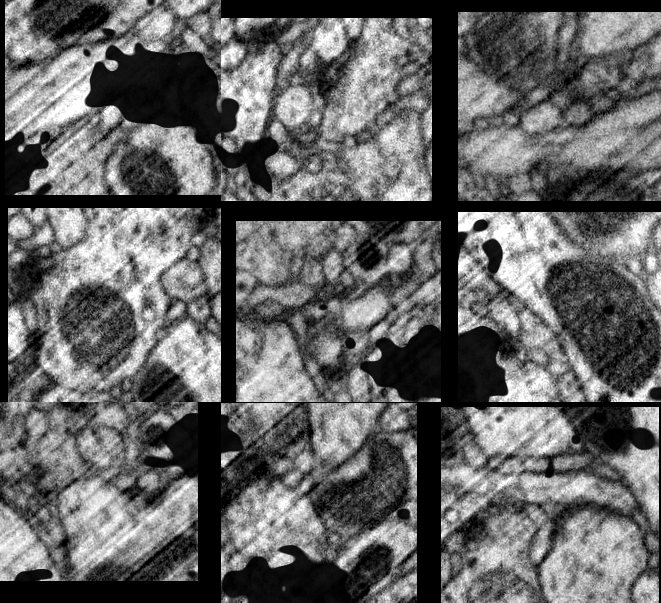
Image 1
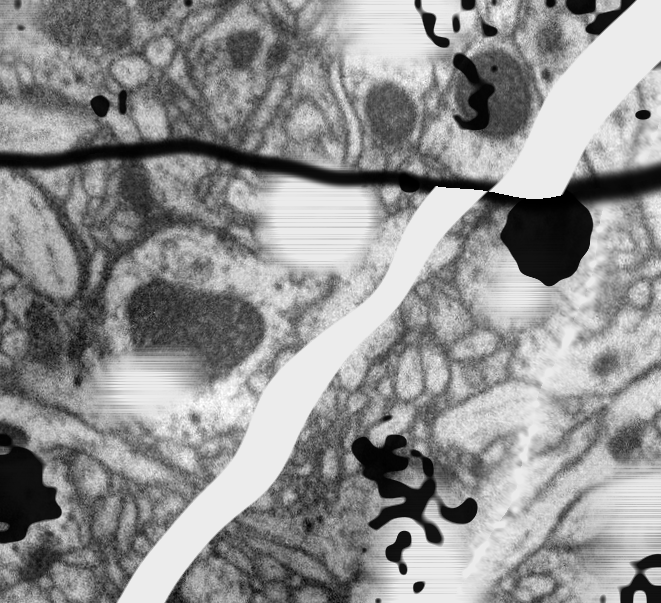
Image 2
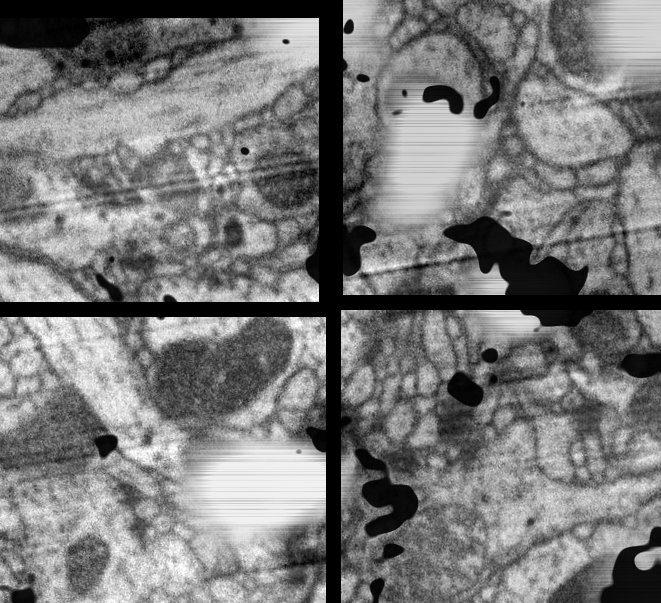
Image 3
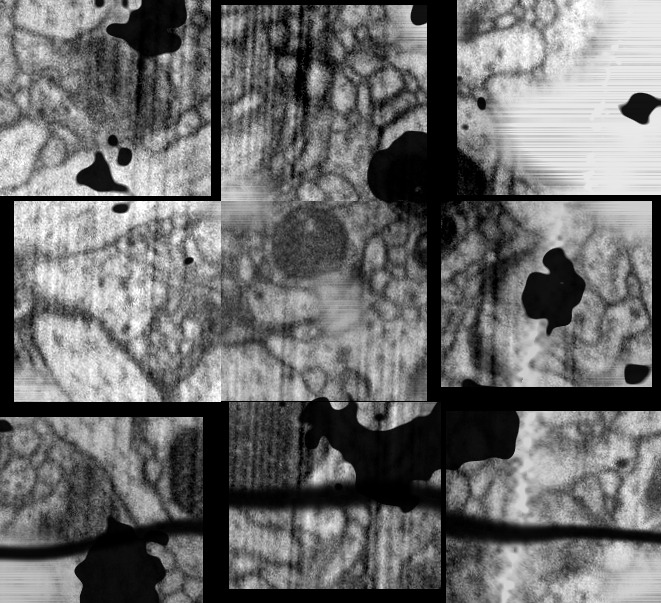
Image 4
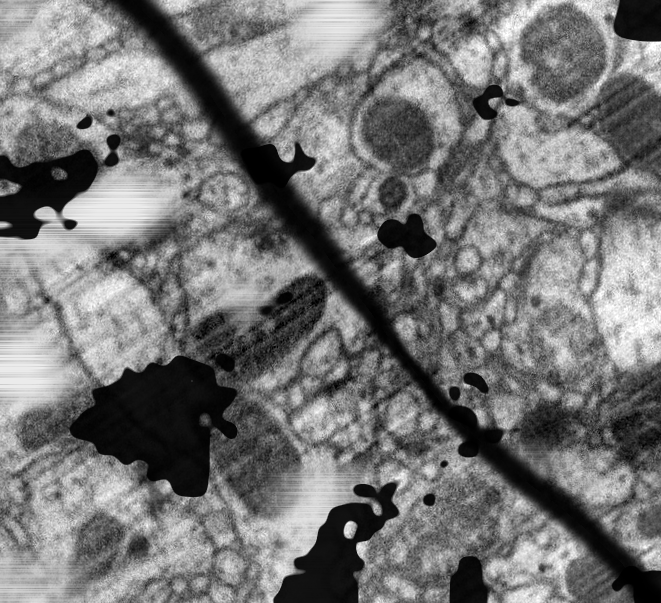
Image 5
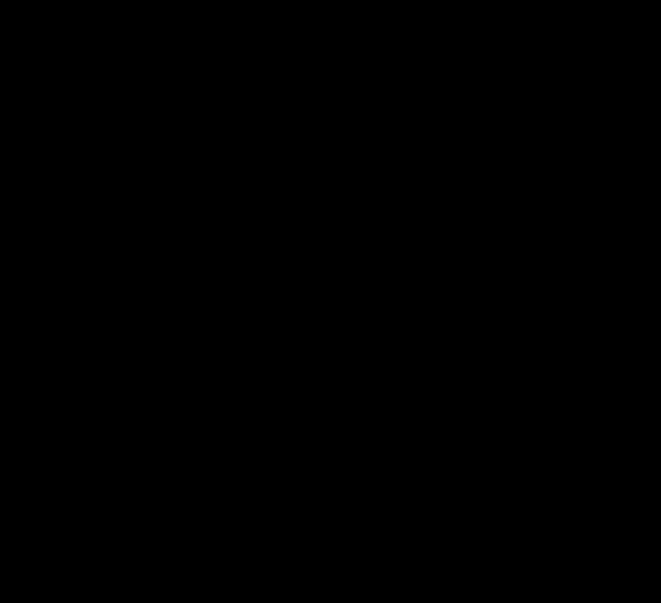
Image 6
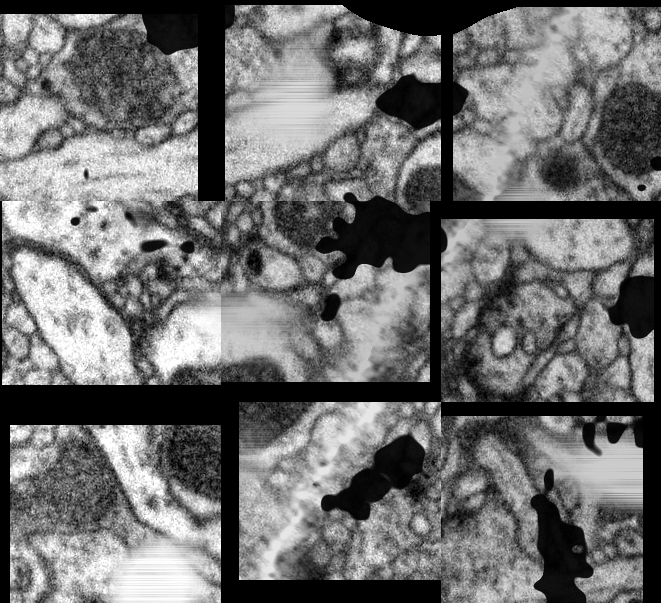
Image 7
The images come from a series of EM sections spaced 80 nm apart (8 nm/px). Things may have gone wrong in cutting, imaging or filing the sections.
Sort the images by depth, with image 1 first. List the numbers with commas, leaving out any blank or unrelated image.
1, 5, 3, 7, 4, 2

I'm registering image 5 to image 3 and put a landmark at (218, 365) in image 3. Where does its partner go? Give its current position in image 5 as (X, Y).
(249, 328)

